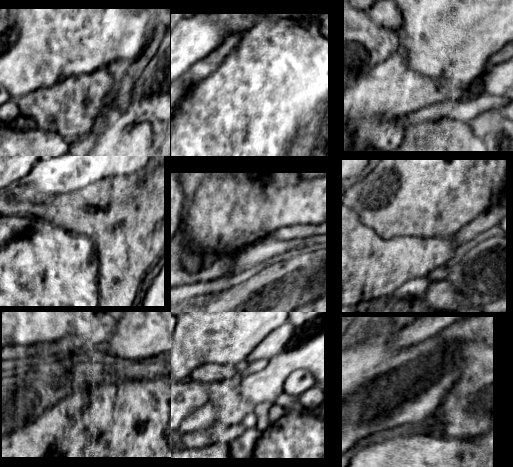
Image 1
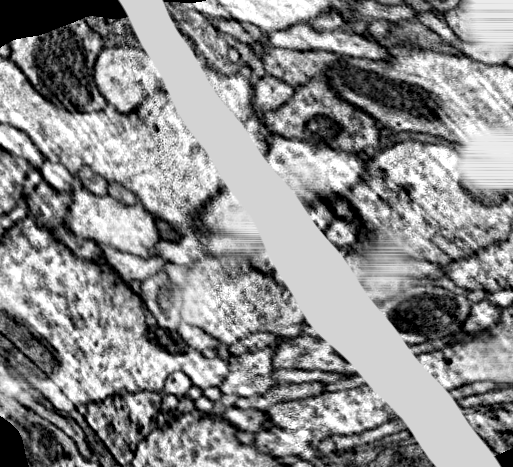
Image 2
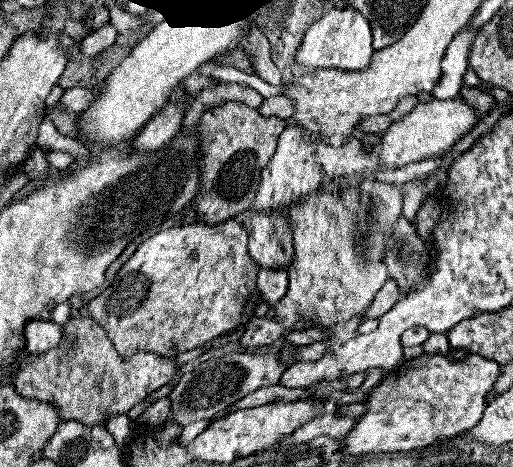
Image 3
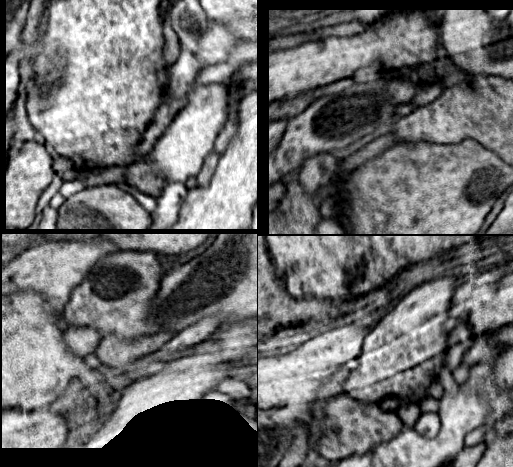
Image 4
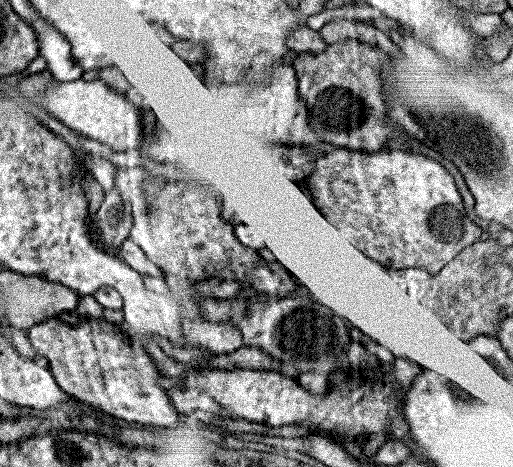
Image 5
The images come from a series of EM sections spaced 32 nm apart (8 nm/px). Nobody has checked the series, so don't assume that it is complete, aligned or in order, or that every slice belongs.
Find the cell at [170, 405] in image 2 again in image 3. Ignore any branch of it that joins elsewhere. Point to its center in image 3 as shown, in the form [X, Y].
[438, 343]

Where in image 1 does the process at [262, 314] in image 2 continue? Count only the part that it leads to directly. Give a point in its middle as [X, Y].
[227, 322]

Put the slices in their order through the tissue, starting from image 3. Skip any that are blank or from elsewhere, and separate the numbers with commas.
3, 5, 4, 1, 2

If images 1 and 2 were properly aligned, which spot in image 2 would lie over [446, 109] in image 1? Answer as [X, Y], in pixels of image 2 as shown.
[200, 245]

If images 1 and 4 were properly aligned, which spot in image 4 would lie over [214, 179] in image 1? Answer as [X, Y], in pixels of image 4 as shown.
[424, 62]

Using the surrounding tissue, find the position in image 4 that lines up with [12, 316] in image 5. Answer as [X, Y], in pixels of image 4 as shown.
[334, 411]

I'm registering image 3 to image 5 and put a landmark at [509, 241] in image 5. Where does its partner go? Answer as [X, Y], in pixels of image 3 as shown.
[56, 318]

